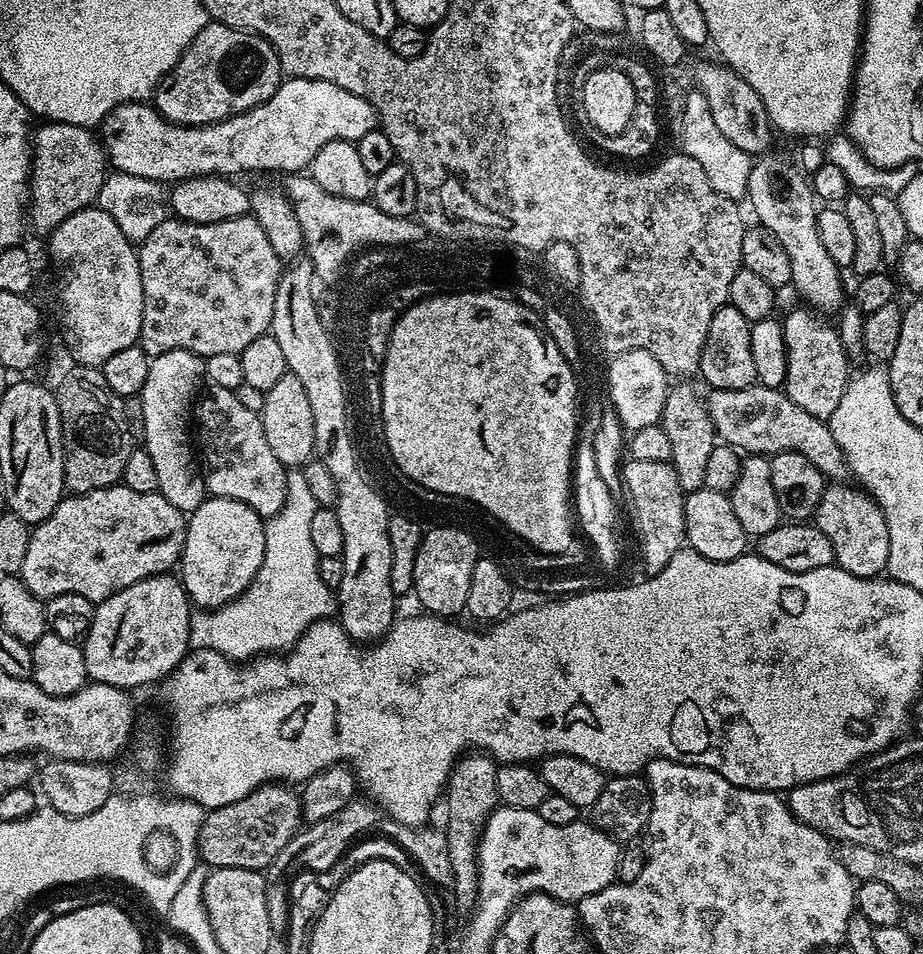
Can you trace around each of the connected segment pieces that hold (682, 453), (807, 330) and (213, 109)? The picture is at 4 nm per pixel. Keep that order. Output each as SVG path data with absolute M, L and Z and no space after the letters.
M676 382L666 394L666 406L661 416L661 424L671 442L671 464L678 474L679 486L685 493L705 487L704 474L713 448L718 443L716 429L709 417L707 406L702 396L691 388L691 383Z
M799 307L782 320L784 341L788 351L783 391L794 403L806 410L806 414L814 414L814 418L826 422L834 414L838 402L842 402L842 394L850 379L850 371L848 372L850 358L844 352L839 331L824 321L827 319L817 314L811 307Z
M210 22L186 46L178 62L160 79L154 93L154 107L171 124L217 124L239 112L249 112L262 102L266 102L279 90L282 73L278 54L274 46L257 32L244 32L240 28L231 28L225 24Z

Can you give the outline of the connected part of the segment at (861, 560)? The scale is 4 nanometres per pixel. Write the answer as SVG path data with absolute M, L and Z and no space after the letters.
M832 482L825 487L816 507L814 523L834 546L835 563L855 576L876 578L888 567L890 558L890 534L886 530L886 518L880 505L863 487L851 488L848 482Z

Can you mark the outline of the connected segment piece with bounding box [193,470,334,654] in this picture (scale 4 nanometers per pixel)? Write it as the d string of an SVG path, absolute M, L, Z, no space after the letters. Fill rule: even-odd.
M292 470L287 475L285 504L276 514L267 517L262 566L258 566L244 593L215 610L193 611L196 636L204 640L204 648L216 644L214 650L220 651L220 644L224 644L228 654L252 654L252 648L259 648L262 654L268 654L272 652L268 644L283 644L288 650L309 624L333 615L334 592L320 577L320 561L310 538L310 522L318 505L303 471ZM248 612L252 612L252 616L260 612L260 620L252 620L252 624L248 624ZM268 632L272 632L272 636L268 636ZM208 636L212 636L212 640L208 640Z

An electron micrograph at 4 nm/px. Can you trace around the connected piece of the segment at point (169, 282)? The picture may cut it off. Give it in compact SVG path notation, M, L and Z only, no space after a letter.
M251 214L213 224L171 219L161 219L138 248L144 295L139 348L150 358L170 350L190 350L195 356L205 358L216 354L239 354L254 342L254 338L265 335L272 327L282 261L274 254L266 230L258 226Z

